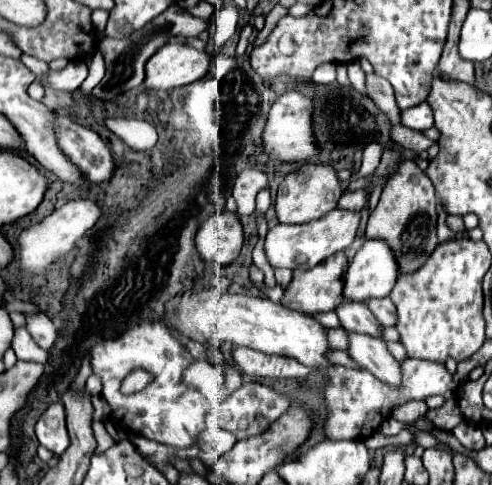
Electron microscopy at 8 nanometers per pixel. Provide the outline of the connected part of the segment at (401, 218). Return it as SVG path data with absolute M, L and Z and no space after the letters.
M407 159L387 179L381 199L369 215L367 237L385 239L397 257L399 271L411 273L417 271L433 253L433 249L439 245L435 225L437 225L435 189L431 189L431 181L427 181L427 175L411 159Z

